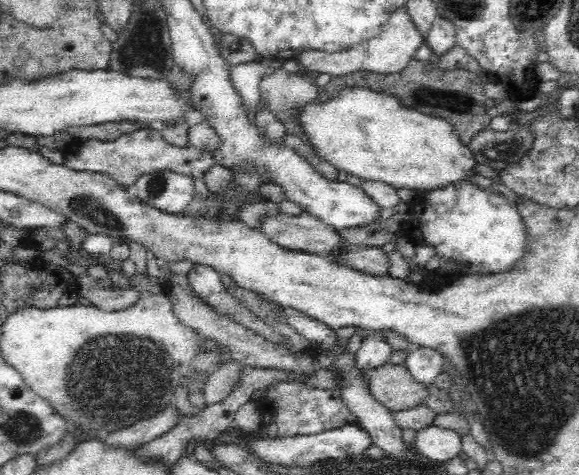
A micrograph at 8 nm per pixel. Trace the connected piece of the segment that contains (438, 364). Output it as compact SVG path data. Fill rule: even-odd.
M415 347L408 353L404 364L411 376L424 385L435 382L439 374L447 372L445 357L441 352L432 348Z

